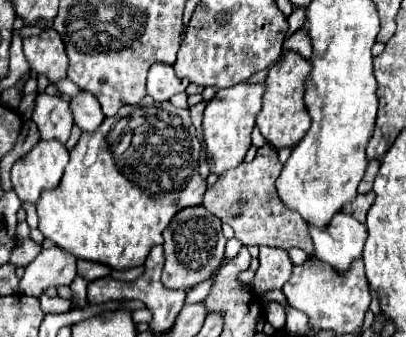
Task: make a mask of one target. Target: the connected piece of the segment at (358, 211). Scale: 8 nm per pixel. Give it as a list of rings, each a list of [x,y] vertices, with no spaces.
[[[371,191],[371,193],[365,193],[365,195],[357,195],[357,199],[349,205],[349,213],[351,213],[357,221],[365,223],[367,211],[369,211],[369,207],[373,205],[373,201],[375,201],[375,193],[373,193],[373,191]]]

